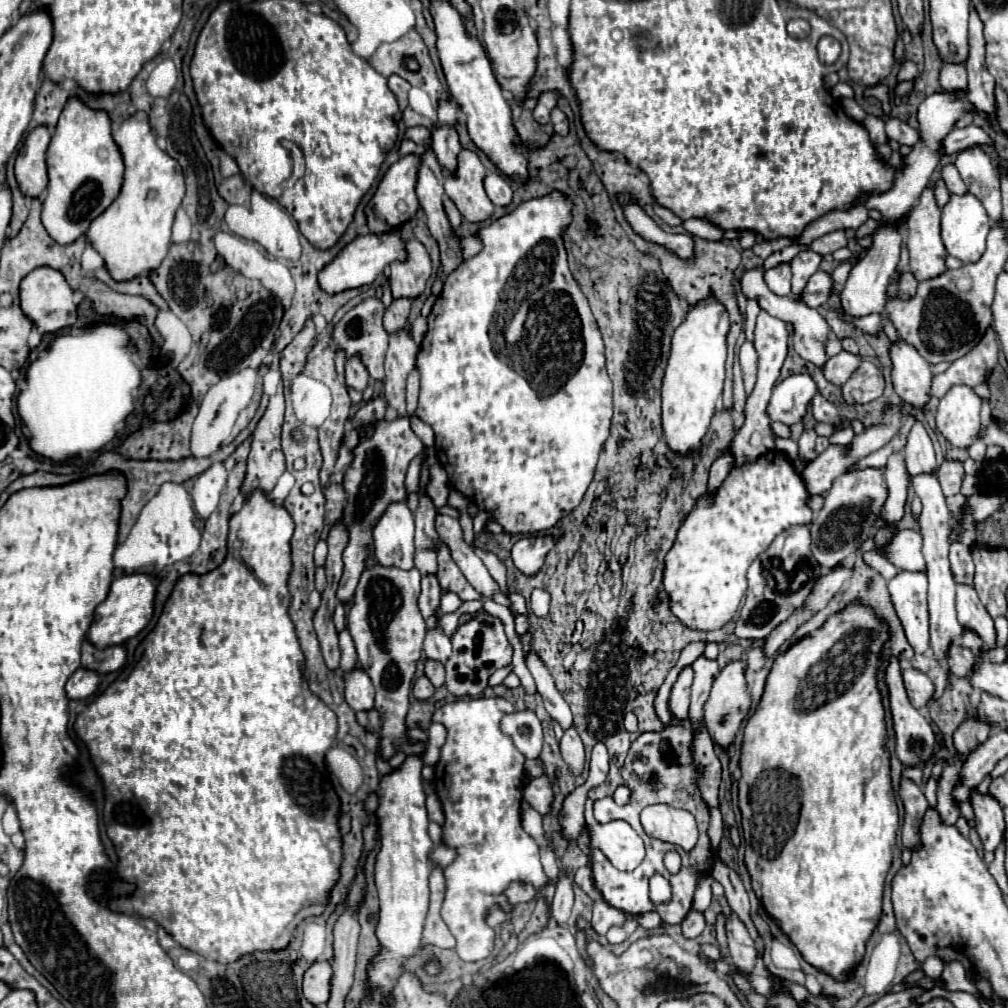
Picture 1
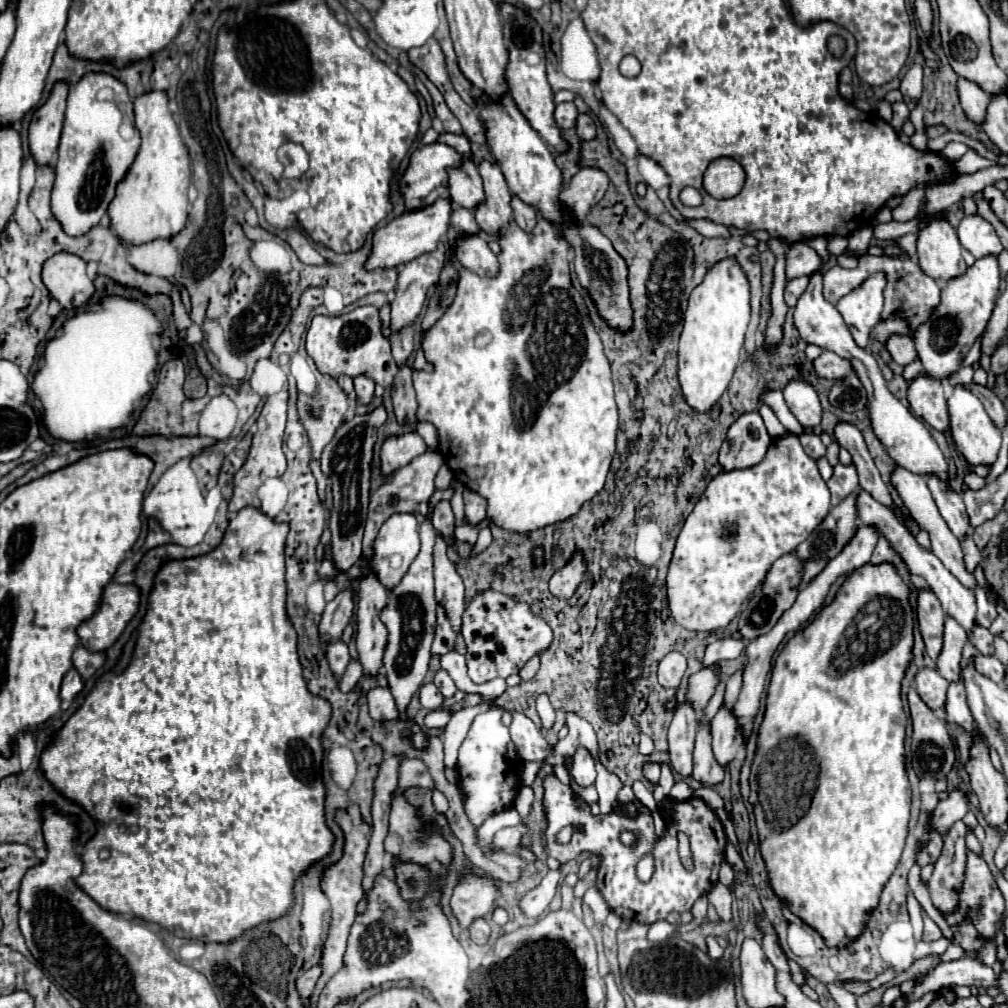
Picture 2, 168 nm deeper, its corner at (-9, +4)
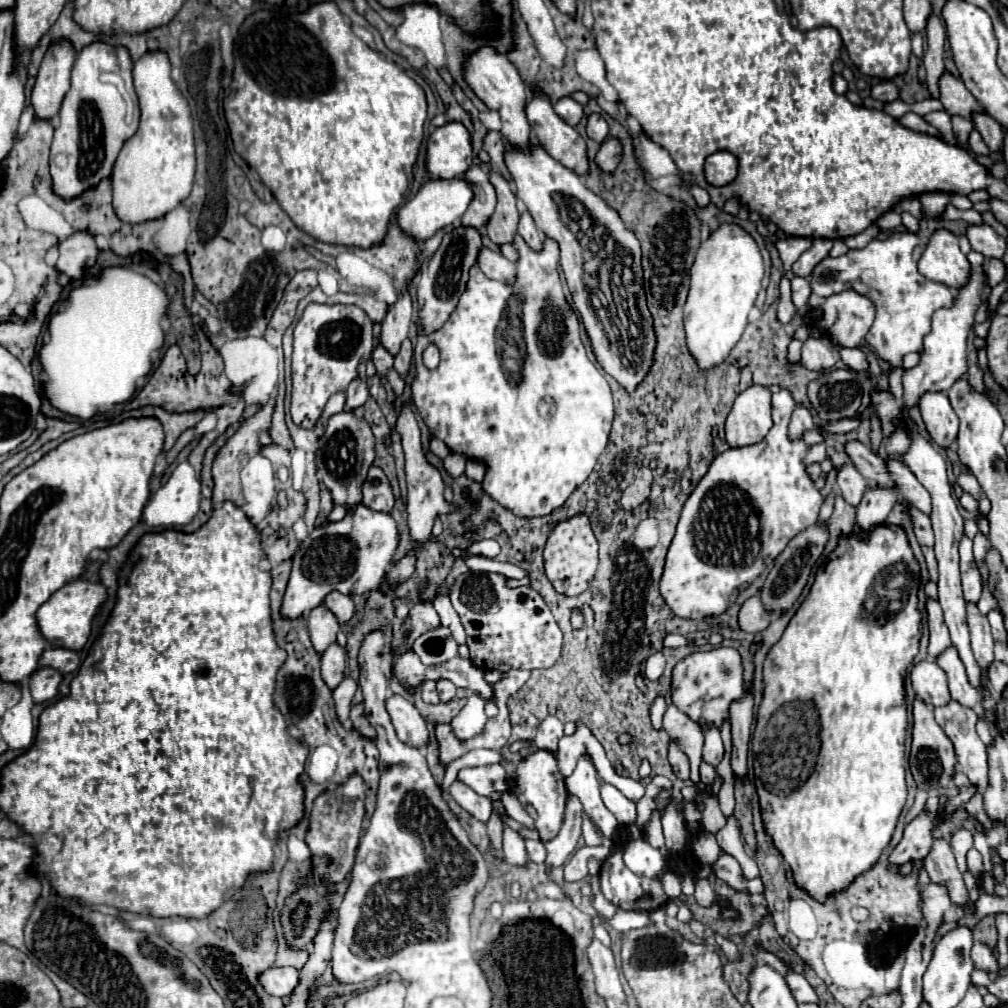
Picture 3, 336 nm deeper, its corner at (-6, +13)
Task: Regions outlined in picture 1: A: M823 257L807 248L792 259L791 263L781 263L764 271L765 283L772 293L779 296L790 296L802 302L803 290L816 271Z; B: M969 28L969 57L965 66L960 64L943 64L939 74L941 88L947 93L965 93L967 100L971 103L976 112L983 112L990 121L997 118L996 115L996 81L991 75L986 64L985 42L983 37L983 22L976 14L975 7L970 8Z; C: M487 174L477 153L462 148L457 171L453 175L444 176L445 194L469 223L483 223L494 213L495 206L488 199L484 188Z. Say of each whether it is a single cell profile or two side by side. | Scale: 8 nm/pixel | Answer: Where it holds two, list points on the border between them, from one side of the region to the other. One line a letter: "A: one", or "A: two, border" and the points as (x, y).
A: two, border (790, 263), (791, 279), (790, 295)
B: two, border (964, 66), (967, 73), (966, 93)
C: one

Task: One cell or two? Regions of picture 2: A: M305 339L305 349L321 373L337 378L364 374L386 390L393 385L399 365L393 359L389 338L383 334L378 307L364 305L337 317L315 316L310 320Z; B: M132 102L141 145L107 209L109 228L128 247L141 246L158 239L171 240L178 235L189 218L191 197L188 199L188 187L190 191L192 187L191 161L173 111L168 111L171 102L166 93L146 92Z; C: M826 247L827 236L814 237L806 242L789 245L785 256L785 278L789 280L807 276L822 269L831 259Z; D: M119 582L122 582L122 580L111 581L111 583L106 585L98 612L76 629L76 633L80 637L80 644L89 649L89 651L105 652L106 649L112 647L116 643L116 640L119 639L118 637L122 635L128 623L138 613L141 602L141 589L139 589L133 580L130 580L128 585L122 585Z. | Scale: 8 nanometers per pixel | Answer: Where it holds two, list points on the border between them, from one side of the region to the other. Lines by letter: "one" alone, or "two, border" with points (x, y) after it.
A: one
B: one
C: two, border (804, 242), (821, 257), (824, 263)
D: one

